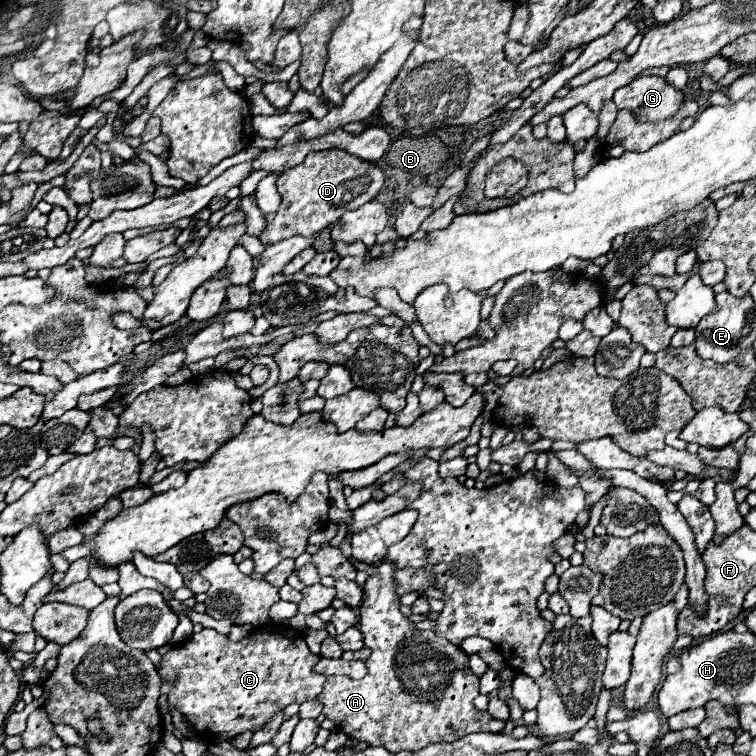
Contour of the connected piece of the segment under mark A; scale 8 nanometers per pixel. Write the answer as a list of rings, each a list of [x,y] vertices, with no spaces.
[[[382,560],[382,564],[378,566],[378,572],[372,574],[372,576],[368,576],[368,580],[366,580],[366,584],[364,584],[364,586],[366,586],[366,600],[364,600],[362,606],[360,606],[360,630],[362,630],[362,634],[364,634],[364,644],[372,650],[370,658],[366,660],[368,674],[366,674],[362,680],[350,680],[348,676],[328,676],[328,678],[326,678],[326,684],[324,684],[324,690],[322,690],[322,694],[318,696],[318,700],[324,704],[324,710],[322,710],[322,712],[326,714],[326,718],[330,718],[330,720],[336,724],[336,728],[344,730],[350,738],[364,740],[364,742],[368,742],[370,746],[384,746],[388,752],[422,750],[422,748],[428,746],[428,744],[454,742],[454,740],[464,738],[466,734],[472,734],[472,732],[502,732],[502,730],[504,730],[504,722],[494,720],[488,712],[478,712],[478,710],[474,708],[474,704],[472,704],[472,700],[474,700],[474,698],[478,696],[478,692],[480,692],[480,678],[470,670],[470,666],[468,666],[468,654],[466,654],[460,646],[450,644],[448,640],[440,638],[440,636],[438,636],[436,632],[432,632],[432,630],[418,630],[416,624],[400,612],[400,596],[396,594],[396,578],[394,578],[396,570],[398,570],[398,568],[396,568],[394,562]]]

